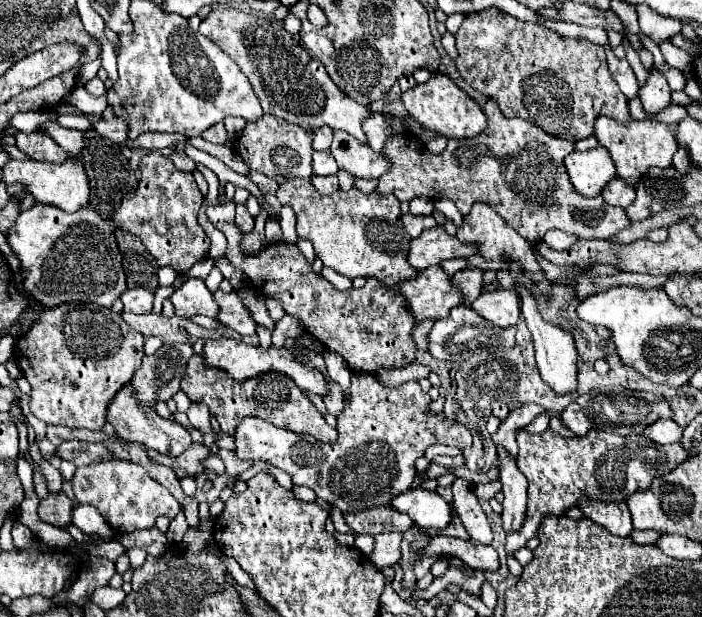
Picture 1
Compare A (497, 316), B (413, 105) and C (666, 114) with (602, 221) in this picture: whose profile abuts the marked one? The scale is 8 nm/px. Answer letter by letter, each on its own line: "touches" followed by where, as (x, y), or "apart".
A: apart
B: touches (475, 135)
C: apart

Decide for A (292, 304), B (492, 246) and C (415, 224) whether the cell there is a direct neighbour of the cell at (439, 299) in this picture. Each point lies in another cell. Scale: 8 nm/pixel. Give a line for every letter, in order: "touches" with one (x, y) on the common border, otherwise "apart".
A: touches (407, 302)
B: apart
C: apart

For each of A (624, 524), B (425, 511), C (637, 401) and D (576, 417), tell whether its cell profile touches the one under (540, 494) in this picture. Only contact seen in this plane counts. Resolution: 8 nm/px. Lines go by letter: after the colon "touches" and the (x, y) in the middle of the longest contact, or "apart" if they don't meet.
A: touches (598, 499)
B: apart
C: touches (617, 433)
D: touches (587, 433)

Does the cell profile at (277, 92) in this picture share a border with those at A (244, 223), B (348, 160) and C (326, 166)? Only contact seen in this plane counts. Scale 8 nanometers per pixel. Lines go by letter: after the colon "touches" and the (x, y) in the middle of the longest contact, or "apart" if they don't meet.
A: apart
B: touches (350, 134)
C: apart

